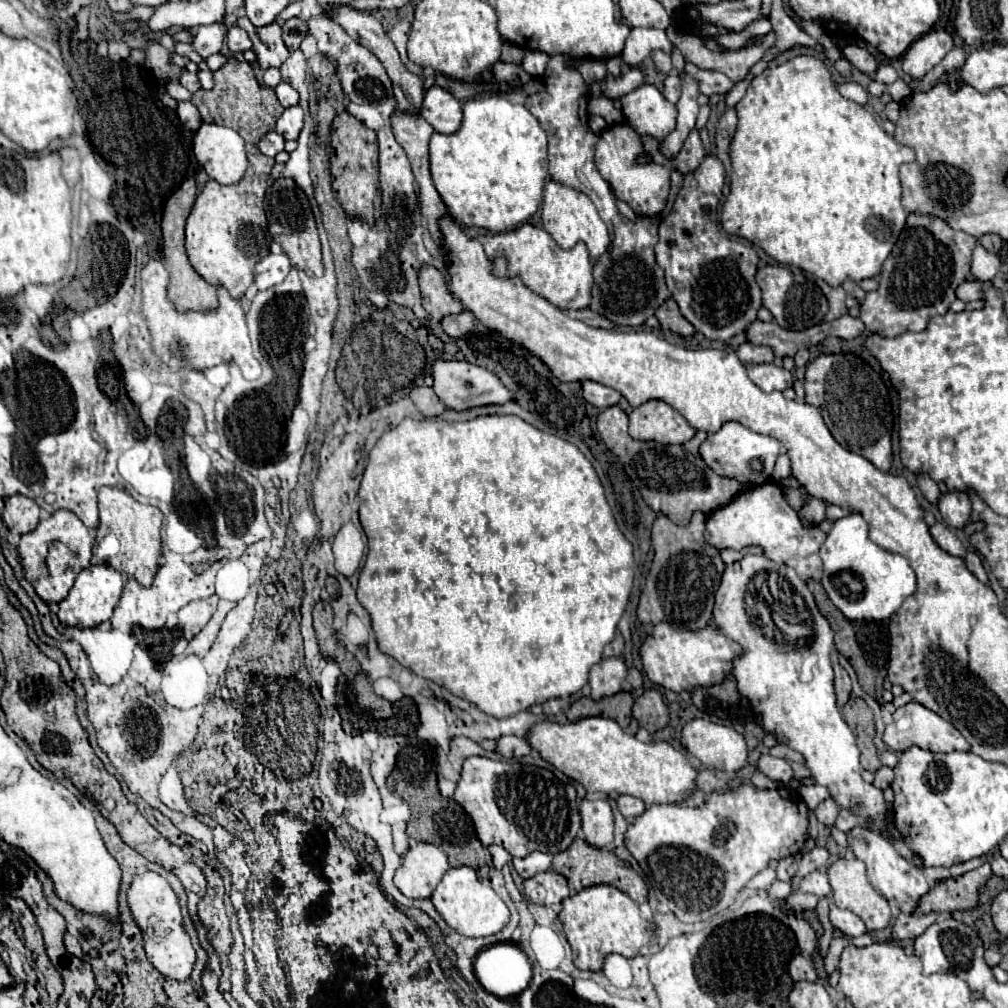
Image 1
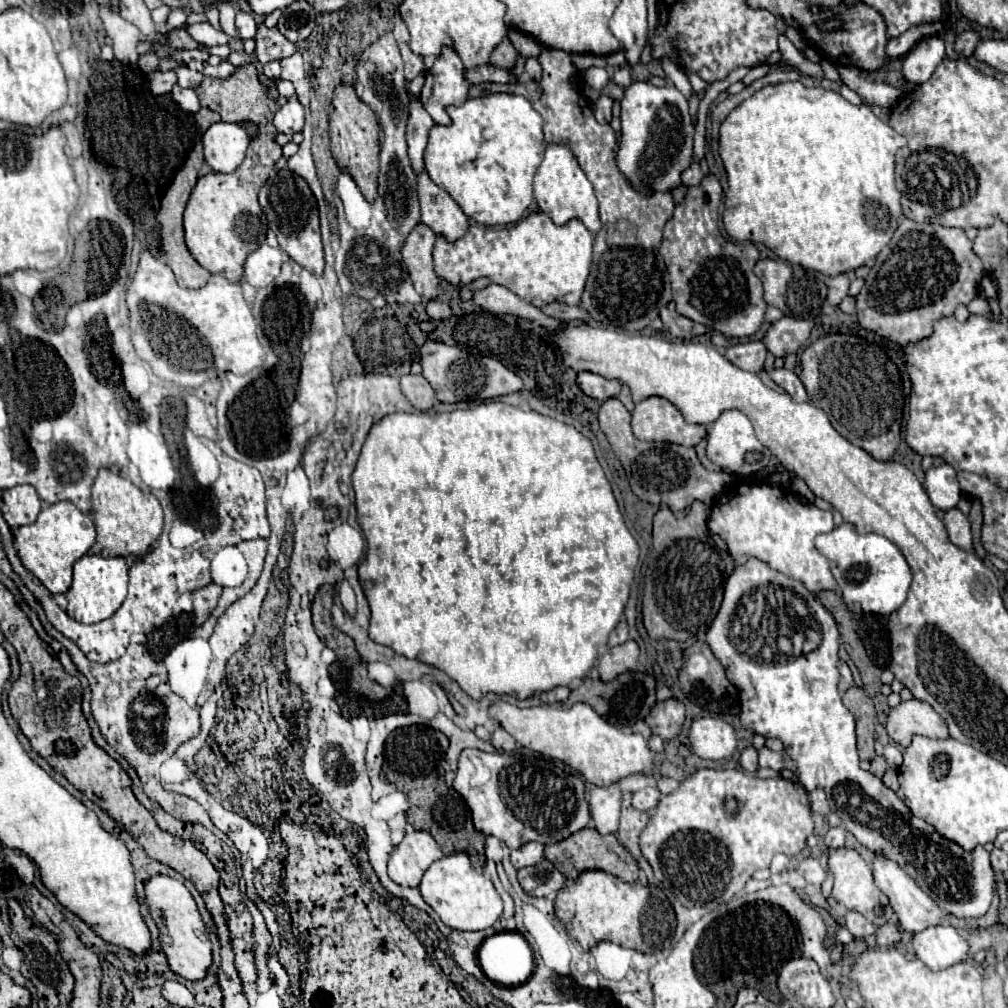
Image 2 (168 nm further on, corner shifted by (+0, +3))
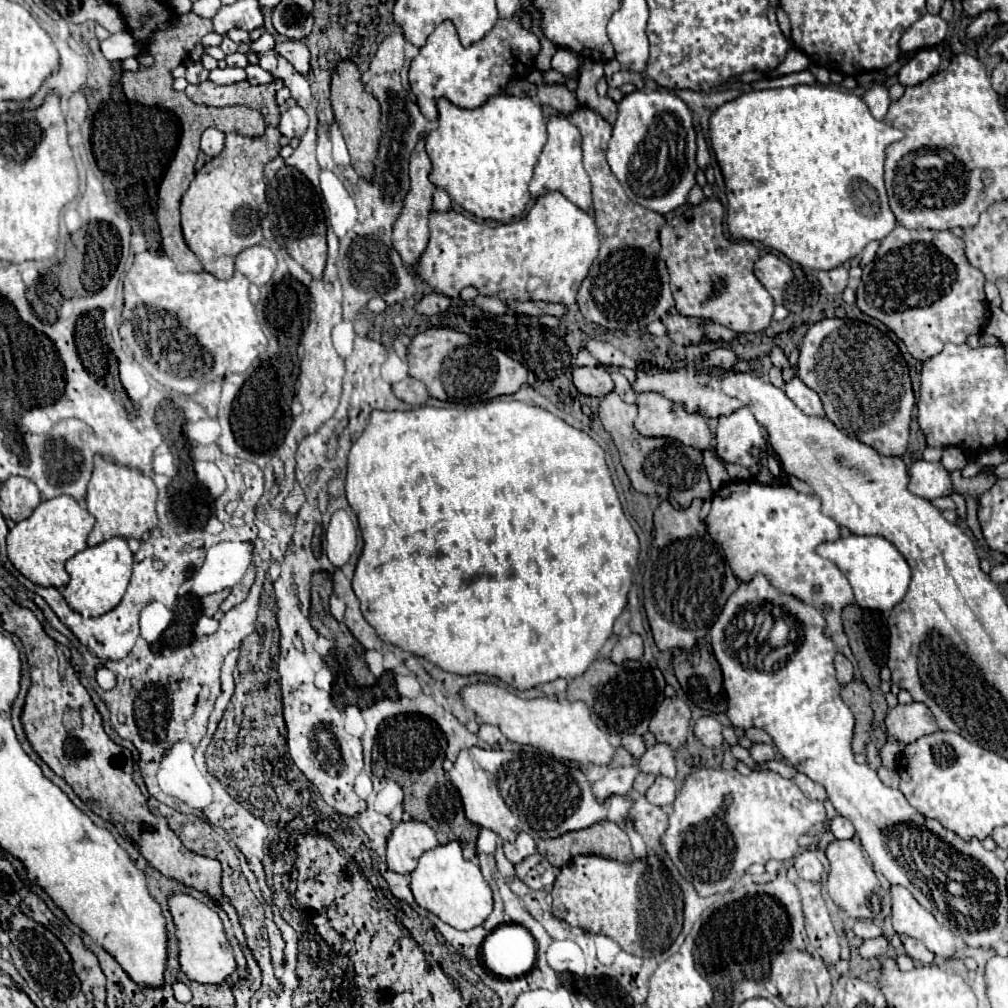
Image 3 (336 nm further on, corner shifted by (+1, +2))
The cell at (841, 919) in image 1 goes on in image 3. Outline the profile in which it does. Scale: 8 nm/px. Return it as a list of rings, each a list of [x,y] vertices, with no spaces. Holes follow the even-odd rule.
[[[859,919],[859,921],[853,925],[853,931],[855,931],[855,935],[861,937],[861,939],[871,939],[871,937],[883,935],[883,931],[881,931],[879,925],[875,925],[873,921],[865,921],[865,919]]]

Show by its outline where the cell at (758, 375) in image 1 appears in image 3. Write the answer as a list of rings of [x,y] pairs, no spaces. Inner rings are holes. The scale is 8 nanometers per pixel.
[[[793,377],[787,385],[785,385],[785,393],[787,397],[807,415],[815,415],[815,417],[825,417],[825,409],[823,409],[823,401],[819,399],[819,395],[809,389],[799,377]]]

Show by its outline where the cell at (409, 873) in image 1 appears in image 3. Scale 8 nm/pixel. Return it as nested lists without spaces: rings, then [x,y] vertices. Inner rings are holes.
[[[415,819],[401,821],[387,839],[387,865],[395,873],[409,875],[419,855],[437,845],[439,841],[427,823]]]

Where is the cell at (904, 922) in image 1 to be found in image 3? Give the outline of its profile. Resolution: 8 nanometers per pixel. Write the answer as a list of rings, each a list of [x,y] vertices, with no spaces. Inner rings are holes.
[[[877,937],[877,939],[863,941],[857,951],[859,951],[859,955],[863,959],[879,959],[879,957],[883,957],[887,953],[887,947],[889,947],[887,939],[885,937]]]

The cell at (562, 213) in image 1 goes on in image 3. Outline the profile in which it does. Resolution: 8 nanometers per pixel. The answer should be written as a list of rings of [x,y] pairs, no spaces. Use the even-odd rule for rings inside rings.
[[[551,115],[547,119],[549,139],[539,155],[539,161],[533,171],[533,179],[529,183],[529,191],[533,197],[539,197],[547,191],[563,193],[571,203],[587,211],[591,207],[591,183],[589,175],[581,163],[581,133],[565,115]]]

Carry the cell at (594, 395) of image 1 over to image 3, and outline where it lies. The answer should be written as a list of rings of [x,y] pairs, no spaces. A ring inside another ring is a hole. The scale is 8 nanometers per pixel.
[[[573,367],[573,383],[579,393],[587,397],[603,399],[607,393],[613,391],[611,375],[607,375],[607,371],[599,367]]]

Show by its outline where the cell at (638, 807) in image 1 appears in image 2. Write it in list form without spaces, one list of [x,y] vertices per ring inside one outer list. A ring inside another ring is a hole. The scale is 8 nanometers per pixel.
[[[652,786],[642,788],[632,794],[632,806],[640,812],[652,812],[658,804],[658,796],[660,796],[658,788],[652,788]]]

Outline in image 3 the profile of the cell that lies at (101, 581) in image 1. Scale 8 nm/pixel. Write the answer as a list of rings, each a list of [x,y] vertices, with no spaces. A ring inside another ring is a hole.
[[[113,537],[95,547],[87,547],[85,551],[75,553],[67,561],[67,573],[71,579],[65,585],[63,597],[69,603],[69,607],[79,611],[81,615],[87,615],[87,617],[103,615],[103,613],[111,611],[111,607],[119,605],[119,601],[129,585],[131,569],[133,569],[133,553],[131,553],[125,537]]]

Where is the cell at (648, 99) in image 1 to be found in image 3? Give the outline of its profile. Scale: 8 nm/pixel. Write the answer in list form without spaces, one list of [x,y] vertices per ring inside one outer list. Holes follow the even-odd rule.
[[[633,91],[619,103],[619,115],[607,149],[607,163],[627,197],[661,215],[681,207],[695,185],[695,129],[683,99],[671,91]]]

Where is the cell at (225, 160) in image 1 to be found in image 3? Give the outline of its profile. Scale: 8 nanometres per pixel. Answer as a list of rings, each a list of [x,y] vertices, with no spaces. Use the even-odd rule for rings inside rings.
[[[215,127],[205,129],[205,133],[201,135],[201,151],[207,153],[209,157],[219,155],[219,151],[223,149],[223,143],[225,143],[225,133]]]

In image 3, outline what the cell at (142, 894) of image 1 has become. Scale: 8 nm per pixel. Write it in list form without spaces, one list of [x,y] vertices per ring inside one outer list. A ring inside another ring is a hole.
[[[181,893],[169,899],[169,911],[177,925],[179,961],[183,973],[197,983],[223,983],[237,969],[237,961],[225,937],[219,915],[205,903],[193,899],[191,895],[181,895]]]

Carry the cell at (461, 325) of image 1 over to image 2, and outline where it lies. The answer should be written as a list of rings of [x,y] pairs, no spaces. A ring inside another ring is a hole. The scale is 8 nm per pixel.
[[[432,300],[432,302],[428,302],[426,312],[428,312],[428,316],[430,316],[432,320],[448,320],[448,318],[452,316],[450,306],[448,306],[446,302],[440,302],[440,300]]]

